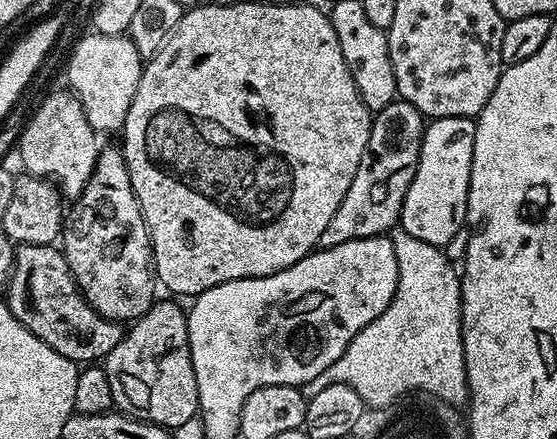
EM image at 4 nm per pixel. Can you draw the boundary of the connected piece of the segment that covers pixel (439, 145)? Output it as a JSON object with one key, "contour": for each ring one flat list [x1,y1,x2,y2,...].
{"contour":[[440,117,426,124,416,173,404,197,400,227,401,230,416,233,420,241,428,241,433,247,445,248,454,232,463,230,466,222,472,149,476,145,474,125,474,119,464,117]]}

